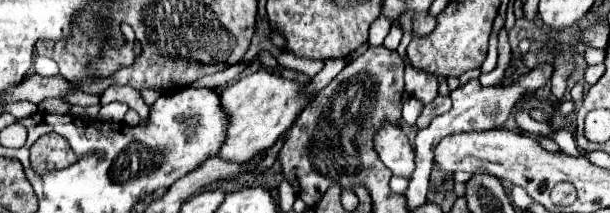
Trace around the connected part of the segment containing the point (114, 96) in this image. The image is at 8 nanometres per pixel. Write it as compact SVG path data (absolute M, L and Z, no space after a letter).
M108 86L102 94L100 94L100 104L110 104L110 102L124 102L132 110L136 110L140 114L142 120L148 116L148 105L142 100L138 90L134 88L126 88L126 86Z

